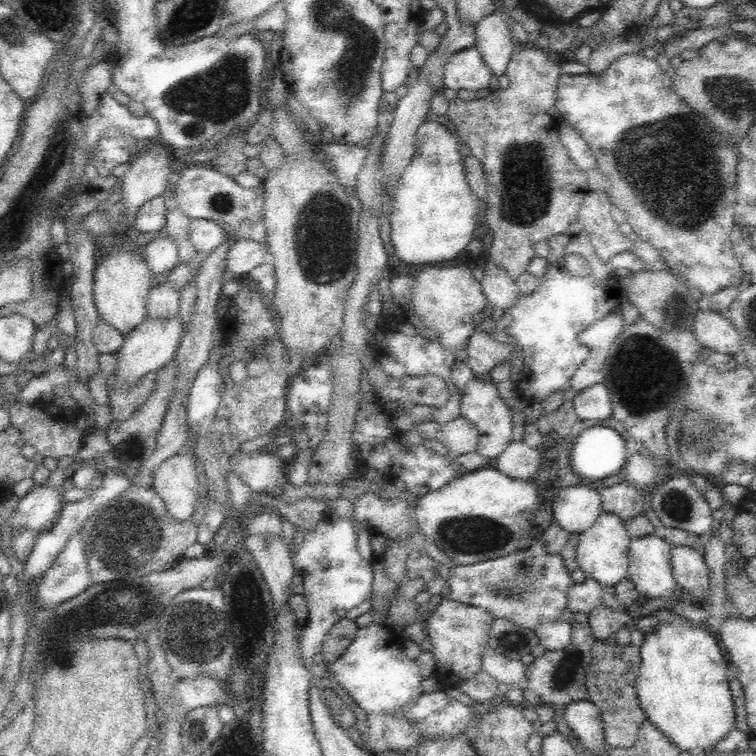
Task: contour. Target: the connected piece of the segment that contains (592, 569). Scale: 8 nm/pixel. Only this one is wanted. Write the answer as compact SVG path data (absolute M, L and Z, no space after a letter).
M602 512L588 530L579 533L575 550L579 569L586 574L587 578L593 579L603 586L618 584L626 577L630 539L631 536L619 516Z

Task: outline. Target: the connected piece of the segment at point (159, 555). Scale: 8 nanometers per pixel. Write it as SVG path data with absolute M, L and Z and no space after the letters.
M131 485L122 491L119 497L112 499L102 510L96 511L81 528L87 556L87 567L94 584L112 582L126 578L126 572L132 574L128 578L148 576L153 572L162 572L178 564L188 553L191 544L197 542L197 527L191 519L178 522L168 513L162 498L152 486Z

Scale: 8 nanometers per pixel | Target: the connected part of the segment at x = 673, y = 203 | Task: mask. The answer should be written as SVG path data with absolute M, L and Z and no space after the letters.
M641 52L623 54L617 58L605 71L601 73L586 73L580 75L562 74L558 77L556 100L554 109L558 113L559 119L564 120L581 136L592 149L596 157L596 168L604 174L606 180L610 182L610 191L606 191L611 204L622 210L625 222L630 225L632 232L636 233L642 241L649 242L654 248L660 251L660 257L669 267L674 276L684 282L684 286L694 293L700 292L707 295L716 294L719 290L729 286L739 286L742 282L743 271L739 260L734 255L733 244L730 234L734 223L736 212L736 202L738 202L738 191L736 191L737 179L737 154L735 144L726 144L718 136L718 132L711 128L711 124L703 118L702 114L694 113L693 110L675 93L671 72L664 72L656 60L649 59Z

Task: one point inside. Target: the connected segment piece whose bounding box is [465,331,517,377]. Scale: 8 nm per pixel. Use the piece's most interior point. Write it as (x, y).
(484, 352)

